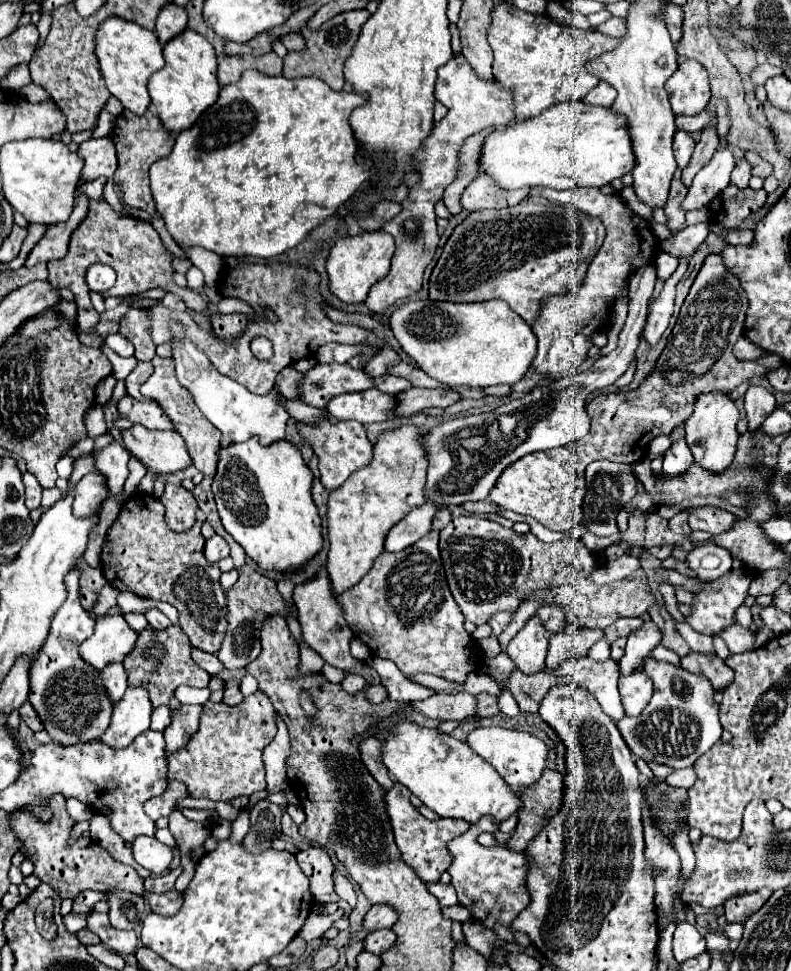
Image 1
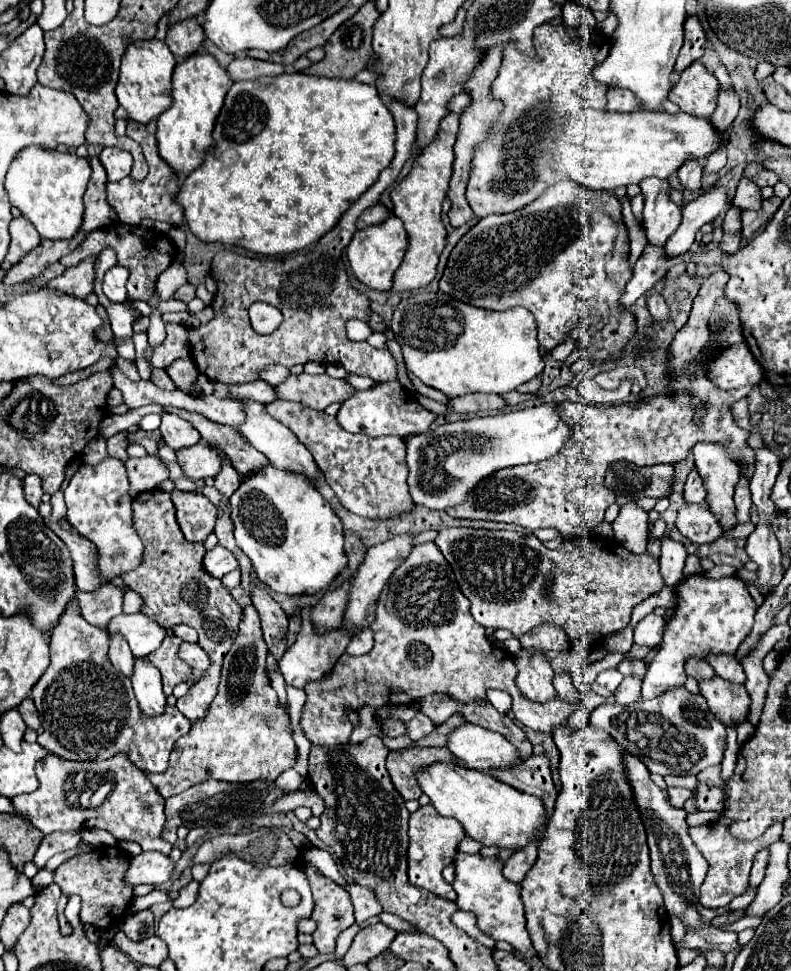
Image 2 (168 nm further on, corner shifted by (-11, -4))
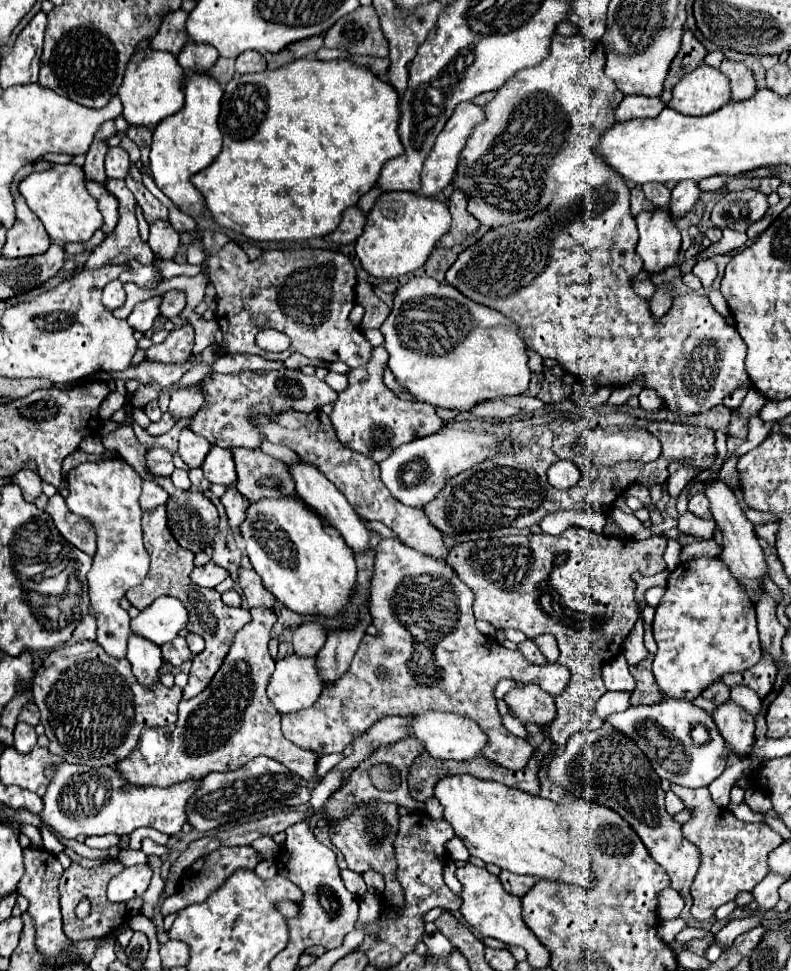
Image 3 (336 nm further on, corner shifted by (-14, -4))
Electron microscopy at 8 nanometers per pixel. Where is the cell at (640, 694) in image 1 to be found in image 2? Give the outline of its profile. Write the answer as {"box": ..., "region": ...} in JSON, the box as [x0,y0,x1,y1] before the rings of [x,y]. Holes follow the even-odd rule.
{"box":[642,574,756,700],"region":[[[704,574],[684,576],[676,592],[674,616],[664,624],[664,638],[648,662],[648,670],[642,682],[642,700],[652,700],[676,686],[684,688],[686,672],[684,664],[688,658],[708,658],[710,654],[734,654],[744,642],[754,624],[756,602],[752,600],[746,584],[738,576],[730,578],[708,578]]]}

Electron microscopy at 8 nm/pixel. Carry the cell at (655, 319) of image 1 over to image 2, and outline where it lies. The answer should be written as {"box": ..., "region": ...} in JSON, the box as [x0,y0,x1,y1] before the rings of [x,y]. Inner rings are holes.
{"box":[646,294,668,320],"region":[[[660,294],[648,296],[646,304],[648,304],[650,314],[652,314],[656,320],[666,320],[666,318],[668,318],[668,306],[666,306],[666,302],[664,302],[664,298],[662,298]]]}

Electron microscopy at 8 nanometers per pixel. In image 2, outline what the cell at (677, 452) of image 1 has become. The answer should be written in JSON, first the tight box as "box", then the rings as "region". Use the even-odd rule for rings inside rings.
{"box":[684,470,706,504],"region":[[[692,470],[688,480],[686,480],[686,486],[684,486],[684,500],[686,502],[694,502],[694,504],[702,504],[704,498],[706,498],[706,492],[704,492],[702,480],[700,480],[698,472]]]}

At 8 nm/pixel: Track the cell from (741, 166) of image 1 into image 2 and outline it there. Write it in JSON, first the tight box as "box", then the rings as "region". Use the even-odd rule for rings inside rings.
{"box":[732,178,762,210],"region":[[[742,178],[738,188],[736,188],[732,206],[736,206],[738,210],[760,210],[760,206],[762,206],[760,188],[754,182]]]}

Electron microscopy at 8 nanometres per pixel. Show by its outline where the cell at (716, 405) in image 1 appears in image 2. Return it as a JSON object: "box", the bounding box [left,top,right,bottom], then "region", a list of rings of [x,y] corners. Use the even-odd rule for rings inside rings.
{"box":[692,444,740,532],"region":[[[696,444],[692,454],[696,470],[704,480],[708,508],[718,518],[724,532],[734,530],[738,520],[732,496],[740,478],[740,466],[728,458],[726,448],[720,444]]]}

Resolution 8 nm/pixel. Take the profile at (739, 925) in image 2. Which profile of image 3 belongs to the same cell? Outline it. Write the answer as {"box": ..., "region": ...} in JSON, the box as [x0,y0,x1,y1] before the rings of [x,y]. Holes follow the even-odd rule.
{"box":[658,918,686,943],"region":[[[680,918],[663,921],[659,926],[658,936],[665,943],[670,943],[675,940],[676,935],[686,927],[686,923]]]}

